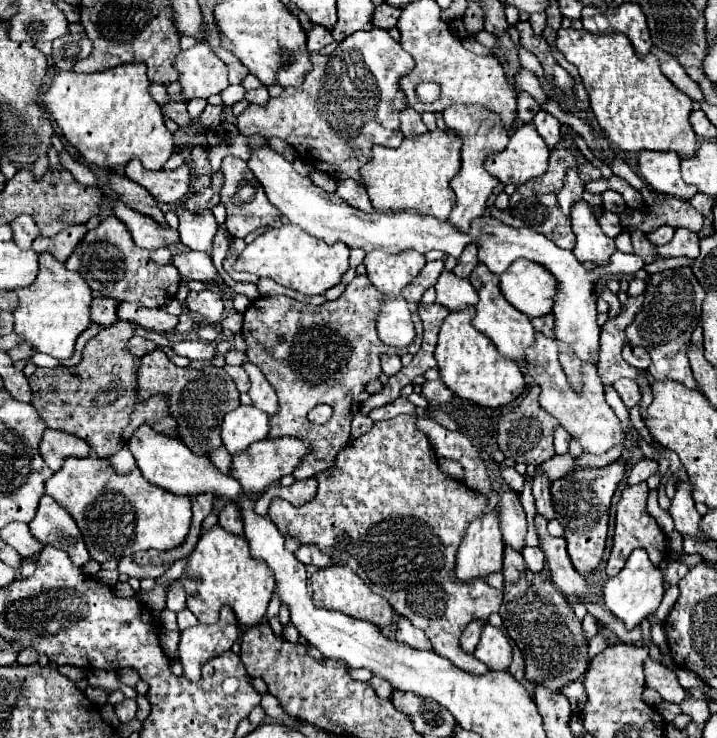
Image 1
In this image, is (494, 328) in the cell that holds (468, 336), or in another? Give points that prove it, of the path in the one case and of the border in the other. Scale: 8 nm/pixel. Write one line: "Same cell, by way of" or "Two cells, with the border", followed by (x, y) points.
Two cells, with the border (475, 306), (475, 317), (472, 325), (478, 331), (484, 333), (486, 337), (489, 337), (504, 357), (521, 364)

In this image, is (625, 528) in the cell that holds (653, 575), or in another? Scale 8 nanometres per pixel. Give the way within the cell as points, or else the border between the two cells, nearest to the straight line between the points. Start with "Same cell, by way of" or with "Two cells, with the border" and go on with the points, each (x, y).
Two cells, with the border (609, 578), (615, 577), (620, 573), (634, 549), (645, 549), (650, 561), (654, 565), (659, 565)

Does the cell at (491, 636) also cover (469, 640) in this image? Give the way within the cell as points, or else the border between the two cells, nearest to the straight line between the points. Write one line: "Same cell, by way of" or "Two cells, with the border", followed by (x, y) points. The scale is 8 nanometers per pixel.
Two cells, with the border (474, 654), (474, 651), (478, 646), (483, 628), (487, 625), (487, 623)

